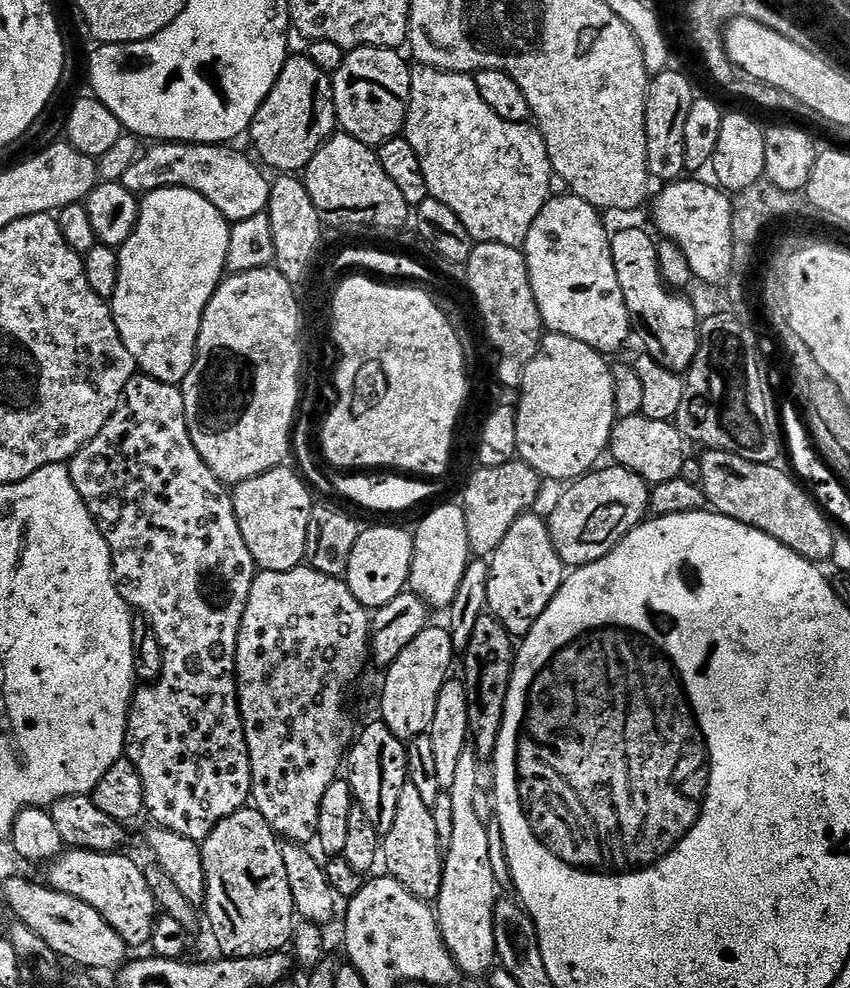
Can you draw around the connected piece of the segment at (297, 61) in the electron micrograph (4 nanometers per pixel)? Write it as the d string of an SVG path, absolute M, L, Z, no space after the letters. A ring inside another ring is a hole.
M292 54L282 66L282 74L278 74L270 94L258 106L250 137L256 147L255 155L265 169L273 168L276 174L300 174L337 128L332 76L318 70L307 54Z

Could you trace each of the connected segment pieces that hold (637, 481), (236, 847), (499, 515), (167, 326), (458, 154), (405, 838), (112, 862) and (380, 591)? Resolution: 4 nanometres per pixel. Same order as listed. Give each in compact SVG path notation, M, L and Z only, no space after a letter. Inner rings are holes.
M619 466L597 467L578 480L571 481L568 488L556 500L552 513L547 513L548 530L558 550L558 558L569 569L584 568L598 562L626 534L630 534L649 515L649 484L638 474Z
M245 806L239 808L228 818L222 818L218 826L200 844L200 853L202 854L202 866L206 876L206 898L204 899L203 911L208 911L208 924L212 927L212 936L216 939L216 944L221 948L223 955L228 958L250 958L251 956L266 956L270 952L279 952L291 941L292 930L294 927L294 917L296 916L296 907L294 898L290 894L290 881L286 879L286 866L282 866L282 844L275 832L262 818L262 814L254 806Z
M517 458L502 466L490 466L489 468L477 467L476 473L468 480L468 485L464 488L464 500L462 507L466 518L466 538L468 539L468 550L473 557L491 557L493 550L506 538L506 530L518 522L520 516L525 515L536 504L536 499L540 496L540 484L542 478L529 464Z
M163 188L147 193L140 200L136 228L118 249L118 290L114 290L110 307L118 334L143 375L167 384L183 385L186 374L190 374L190 366L194 366L204 311L220 281L225 279L229 250L230 221L210 206L202 194L185 188Z
M416 66L412 68L408 117L402 136L414 146L414 154L418 154L429 197L442 202L442 206L450 206L474 242L523 249L534 218L538 218L550 199L552 163L539 128L531 123L519 124L498 118L498 114L482 102L482 94L478 94L478 86L471 75Z
M412 784L402 786L394 826L390 826L390 834L382 837L382 864L388 867L385 868L387 875L402 882L402 886L406 886L406 890L410 890L410 894L419 900L435 902L440 896L444 852L438 838L437 823L434 822L432 808L422 802L418 789Z
M73 848L65 850L47 865L49 888L56 888L62 894L70 894L86 906L94 906L102 918L124 939L129 949L140 948L152 939L158 909L150 886L146 886L144 868L136 865L130 857L115 852L91 852Z
M380 524L377 528L365 527L360 533L358 542L354 542L354 550L350 554L346 583L350 594L362 602L362 606L375 610L386 606L398 594L408 588L408 575L414 554L413 533L404 528L391 528L388 524Z

